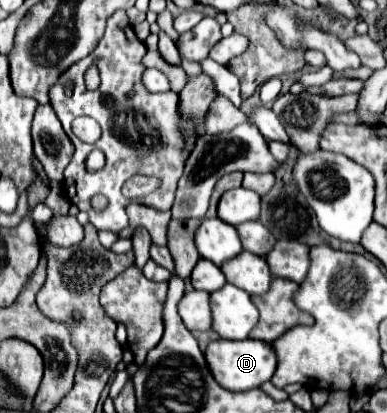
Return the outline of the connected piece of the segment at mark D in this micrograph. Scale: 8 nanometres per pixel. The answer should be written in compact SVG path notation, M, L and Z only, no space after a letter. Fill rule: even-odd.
M217 339L211 341L205 351L205 361L215 377L215 381L225 387L227 391L247 391L253 387L259 387L261 383L269 381L273 377L273 371L277 367L275 353L269 343L245 339L245 341L229 341L229 339Z

